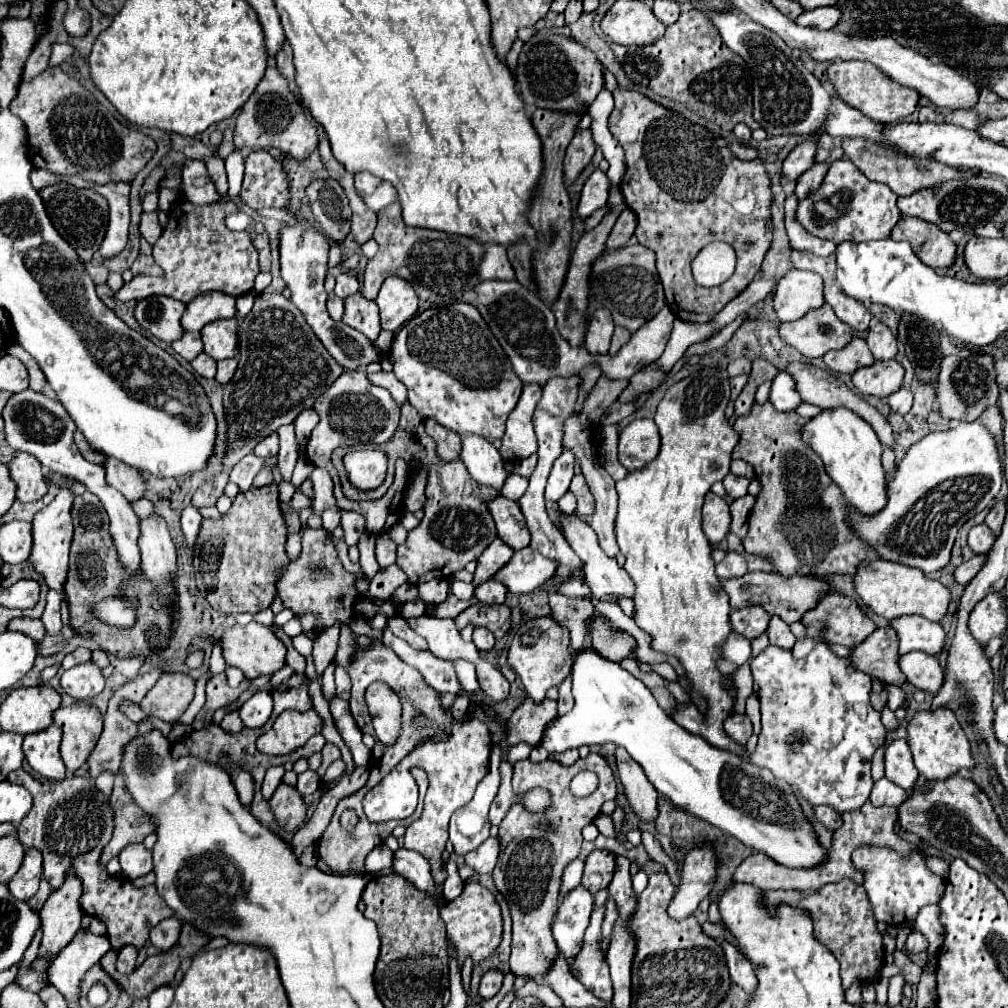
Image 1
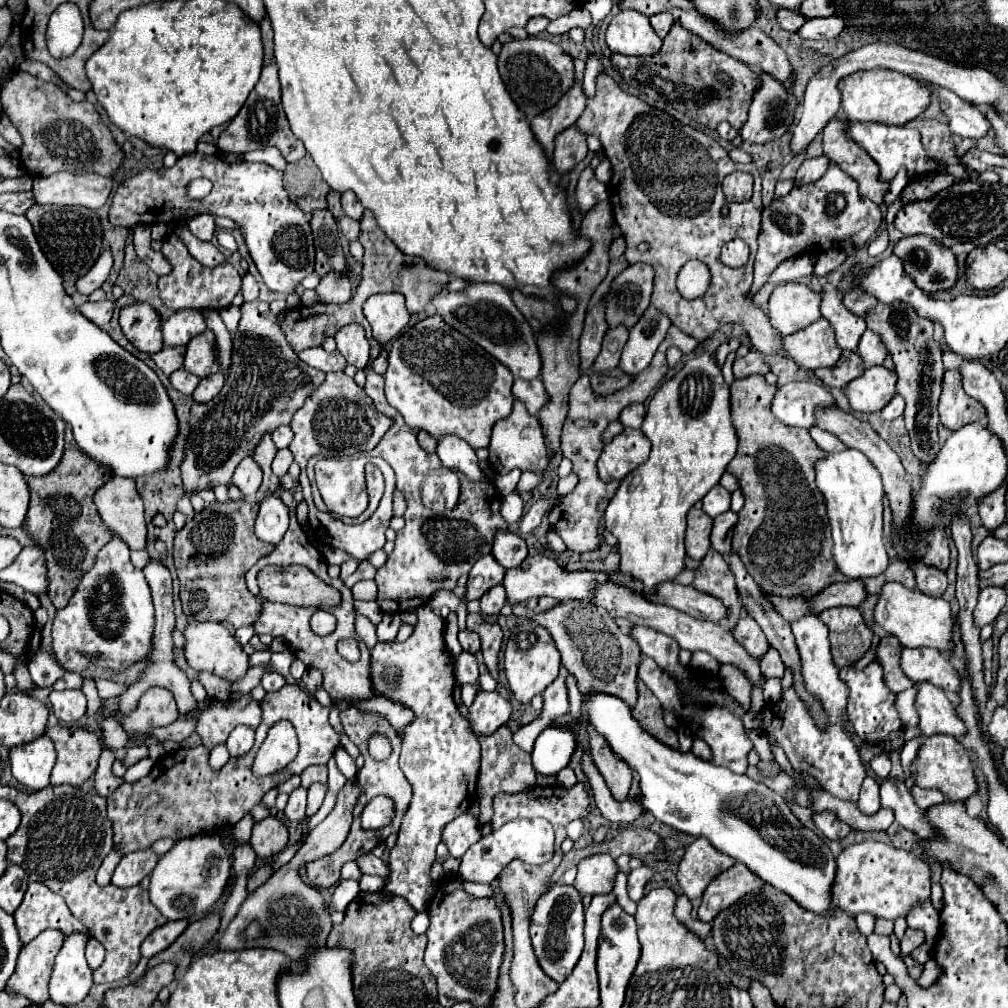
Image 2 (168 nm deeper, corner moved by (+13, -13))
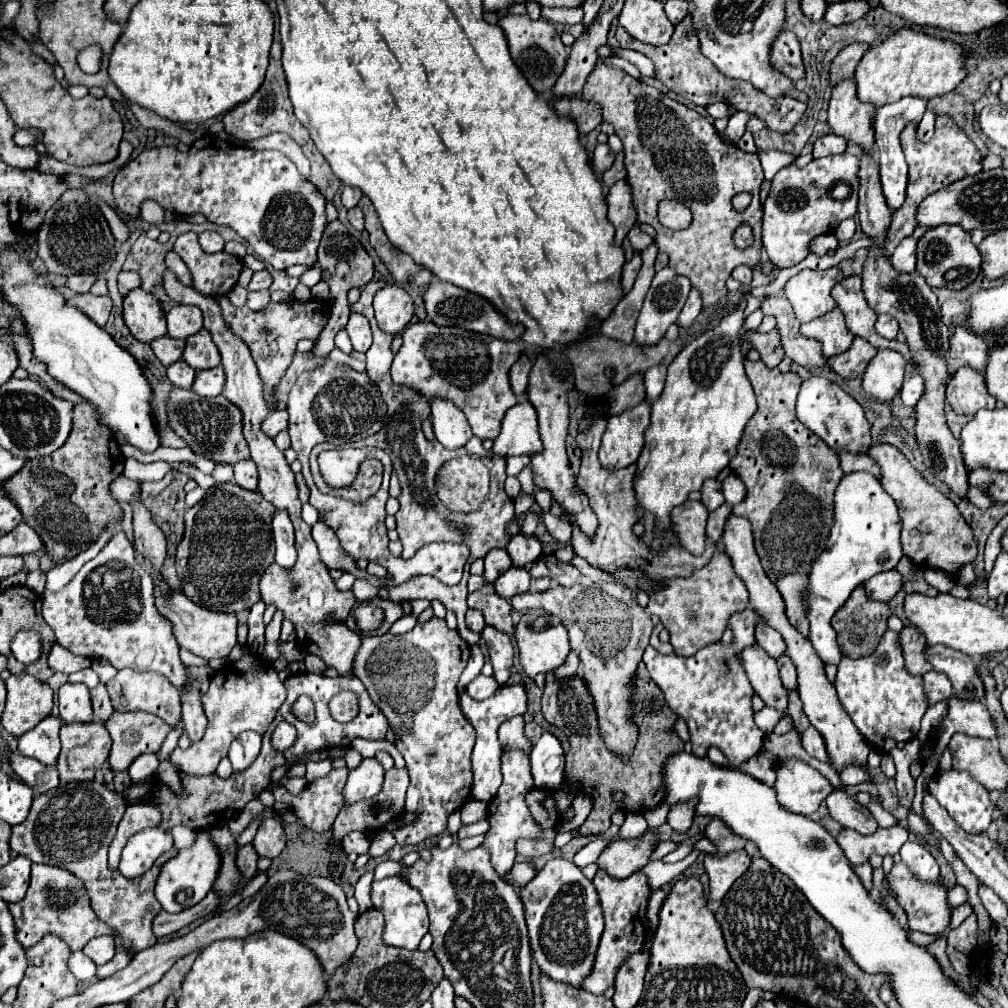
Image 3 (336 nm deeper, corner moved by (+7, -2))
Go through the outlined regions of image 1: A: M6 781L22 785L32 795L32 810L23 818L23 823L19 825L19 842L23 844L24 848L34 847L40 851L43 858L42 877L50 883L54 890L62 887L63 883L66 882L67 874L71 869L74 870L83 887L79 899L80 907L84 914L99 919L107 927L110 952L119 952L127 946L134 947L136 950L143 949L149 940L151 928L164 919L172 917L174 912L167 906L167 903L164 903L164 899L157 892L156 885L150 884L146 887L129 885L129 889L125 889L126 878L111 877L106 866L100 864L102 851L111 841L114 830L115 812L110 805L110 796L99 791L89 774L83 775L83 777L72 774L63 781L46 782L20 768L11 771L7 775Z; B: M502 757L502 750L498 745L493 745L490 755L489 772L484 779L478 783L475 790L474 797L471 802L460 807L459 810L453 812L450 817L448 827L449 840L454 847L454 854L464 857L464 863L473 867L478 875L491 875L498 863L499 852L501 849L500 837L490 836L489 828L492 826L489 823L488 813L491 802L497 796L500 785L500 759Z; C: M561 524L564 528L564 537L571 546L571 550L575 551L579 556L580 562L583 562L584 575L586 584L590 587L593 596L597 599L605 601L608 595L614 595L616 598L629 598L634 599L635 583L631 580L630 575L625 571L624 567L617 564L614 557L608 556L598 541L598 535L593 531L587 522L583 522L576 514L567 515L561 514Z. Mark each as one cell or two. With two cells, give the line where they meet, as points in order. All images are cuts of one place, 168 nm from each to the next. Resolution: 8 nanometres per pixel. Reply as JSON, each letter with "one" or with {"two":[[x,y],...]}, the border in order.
{"A":"one","B":{"two":[[490,836],[476,847],[463,856]]},"C":"one"}

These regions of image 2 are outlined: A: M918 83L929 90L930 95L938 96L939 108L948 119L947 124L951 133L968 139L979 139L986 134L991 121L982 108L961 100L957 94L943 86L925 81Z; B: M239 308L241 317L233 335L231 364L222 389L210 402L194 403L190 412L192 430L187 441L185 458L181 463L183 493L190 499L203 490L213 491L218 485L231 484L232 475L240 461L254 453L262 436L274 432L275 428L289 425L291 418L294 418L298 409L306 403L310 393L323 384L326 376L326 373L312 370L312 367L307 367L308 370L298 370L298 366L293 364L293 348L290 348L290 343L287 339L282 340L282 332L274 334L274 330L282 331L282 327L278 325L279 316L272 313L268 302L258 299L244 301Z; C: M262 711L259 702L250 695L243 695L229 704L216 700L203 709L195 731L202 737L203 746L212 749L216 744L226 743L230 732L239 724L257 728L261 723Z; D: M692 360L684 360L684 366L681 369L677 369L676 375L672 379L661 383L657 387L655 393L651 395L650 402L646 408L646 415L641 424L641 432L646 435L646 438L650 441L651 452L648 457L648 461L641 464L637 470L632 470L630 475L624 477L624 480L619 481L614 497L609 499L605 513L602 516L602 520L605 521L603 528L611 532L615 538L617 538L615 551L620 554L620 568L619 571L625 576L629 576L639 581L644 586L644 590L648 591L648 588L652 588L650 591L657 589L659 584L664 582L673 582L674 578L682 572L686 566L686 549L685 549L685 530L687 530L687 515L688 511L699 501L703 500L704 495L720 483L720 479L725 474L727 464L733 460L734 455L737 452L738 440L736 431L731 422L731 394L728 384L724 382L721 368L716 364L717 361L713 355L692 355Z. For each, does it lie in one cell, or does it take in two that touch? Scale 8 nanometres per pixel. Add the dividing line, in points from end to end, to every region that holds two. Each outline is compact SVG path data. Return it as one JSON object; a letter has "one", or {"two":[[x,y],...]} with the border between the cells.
{"A":"one","B":"one","C":"one","D":"one"}

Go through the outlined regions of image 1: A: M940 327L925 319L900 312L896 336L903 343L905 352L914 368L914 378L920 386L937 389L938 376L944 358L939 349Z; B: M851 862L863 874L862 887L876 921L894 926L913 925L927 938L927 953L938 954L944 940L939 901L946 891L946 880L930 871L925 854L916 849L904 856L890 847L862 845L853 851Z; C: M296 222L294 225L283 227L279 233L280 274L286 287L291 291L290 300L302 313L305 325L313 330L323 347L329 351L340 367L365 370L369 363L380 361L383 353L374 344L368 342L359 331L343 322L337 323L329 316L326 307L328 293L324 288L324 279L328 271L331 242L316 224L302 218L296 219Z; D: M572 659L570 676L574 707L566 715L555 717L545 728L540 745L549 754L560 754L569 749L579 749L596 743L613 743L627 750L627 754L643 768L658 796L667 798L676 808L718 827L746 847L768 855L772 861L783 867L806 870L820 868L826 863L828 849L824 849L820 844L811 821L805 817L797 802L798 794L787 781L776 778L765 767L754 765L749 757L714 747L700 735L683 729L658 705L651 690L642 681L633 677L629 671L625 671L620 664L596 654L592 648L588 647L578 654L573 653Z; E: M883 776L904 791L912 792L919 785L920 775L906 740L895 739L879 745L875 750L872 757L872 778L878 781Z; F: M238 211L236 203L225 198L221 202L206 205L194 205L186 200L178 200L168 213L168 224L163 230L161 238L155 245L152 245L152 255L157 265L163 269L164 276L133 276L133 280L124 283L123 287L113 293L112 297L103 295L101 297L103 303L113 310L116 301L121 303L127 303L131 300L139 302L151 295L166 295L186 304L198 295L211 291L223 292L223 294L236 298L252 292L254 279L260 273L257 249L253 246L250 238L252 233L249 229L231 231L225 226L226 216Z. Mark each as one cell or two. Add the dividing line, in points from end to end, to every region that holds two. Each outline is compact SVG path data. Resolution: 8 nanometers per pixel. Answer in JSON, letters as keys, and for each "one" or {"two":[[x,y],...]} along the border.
{"A":"one","B":{"two":[[938,904],[926,904],[917,913],[913,924]]},"C":"one","D":"one","E":{"two":[[885,744],[883,756],[884,775]]},"F":"one"}

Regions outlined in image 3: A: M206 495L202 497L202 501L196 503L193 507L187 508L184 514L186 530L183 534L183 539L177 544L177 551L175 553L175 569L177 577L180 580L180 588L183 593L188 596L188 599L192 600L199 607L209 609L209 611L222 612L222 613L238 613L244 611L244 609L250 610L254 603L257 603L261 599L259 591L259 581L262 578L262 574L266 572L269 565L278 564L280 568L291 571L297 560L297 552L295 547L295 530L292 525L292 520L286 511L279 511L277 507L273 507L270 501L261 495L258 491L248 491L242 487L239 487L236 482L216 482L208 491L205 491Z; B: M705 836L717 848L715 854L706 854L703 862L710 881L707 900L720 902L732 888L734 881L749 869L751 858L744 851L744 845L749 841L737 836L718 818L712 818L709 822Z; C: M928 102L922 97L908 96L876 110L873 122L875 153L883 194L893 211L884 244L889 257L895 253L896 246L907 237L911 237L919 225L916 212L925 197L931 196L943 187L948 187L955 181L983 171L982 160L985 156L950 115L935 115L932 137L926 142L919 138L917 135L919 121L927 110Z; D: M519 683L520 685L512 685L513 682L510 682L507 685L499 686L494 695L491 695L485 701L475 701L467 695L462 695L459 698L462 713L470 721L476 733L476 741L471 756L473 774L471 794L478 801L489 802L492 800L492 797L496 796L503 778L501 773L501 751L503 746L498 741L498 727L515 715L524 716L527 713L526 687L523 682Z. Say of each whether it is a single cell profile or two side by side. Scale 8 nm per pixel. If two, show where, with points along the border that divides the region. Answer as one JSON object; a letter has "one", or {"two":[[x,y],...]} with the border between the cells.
{"A":{"two":[[277,510],[272,514],[271,518],[275,563]]},"B":{"two":[[743,850],[736,849],[724,854],[716,854]]},"C":{"two":[[918,124],[908,123],[899,134],[906,164],[906,187],[903,203],[893,212]]},"D":"one"}

